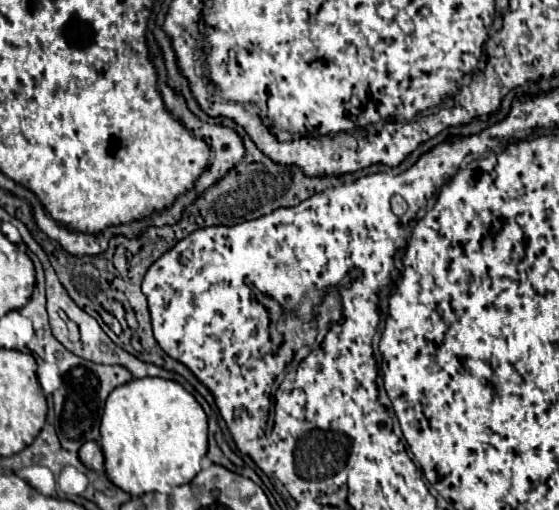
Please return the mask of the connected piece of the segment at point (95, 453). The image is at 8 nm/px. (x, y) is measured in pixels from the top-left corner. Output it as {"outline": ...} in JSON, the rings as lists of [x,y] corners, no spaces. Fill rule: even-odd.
{"outline":[[[85,442],[79,450],[79,460],[95,472],[103,472],[103,452],[97,446],[97,442]]]}

